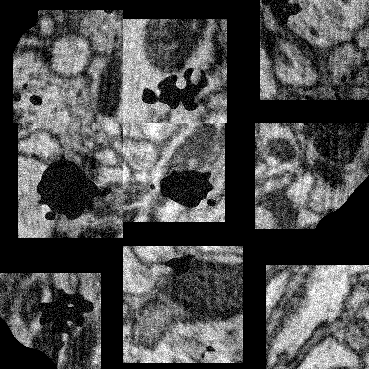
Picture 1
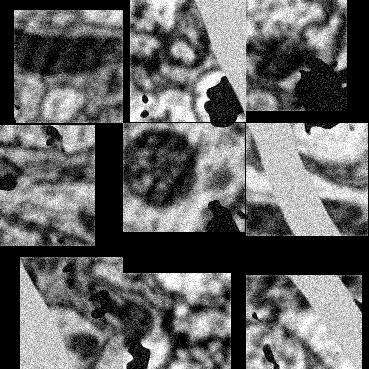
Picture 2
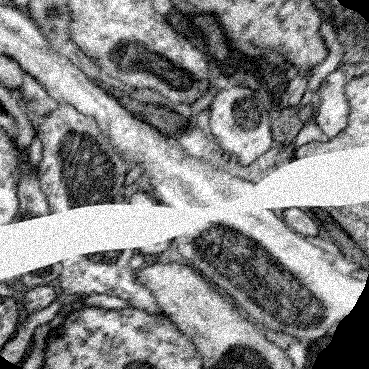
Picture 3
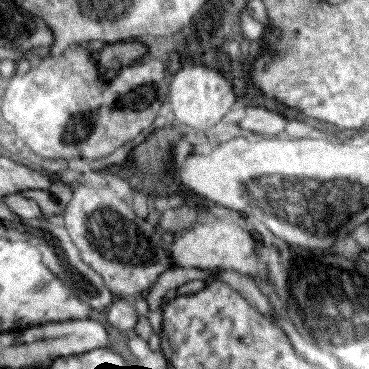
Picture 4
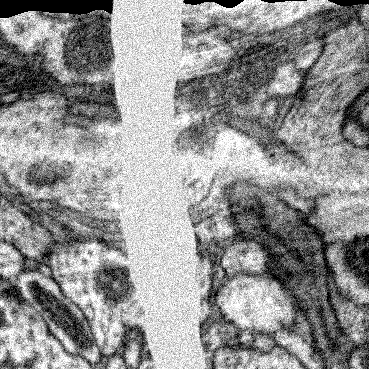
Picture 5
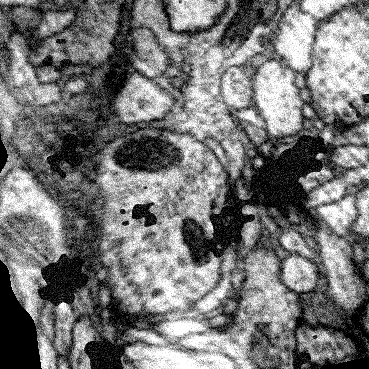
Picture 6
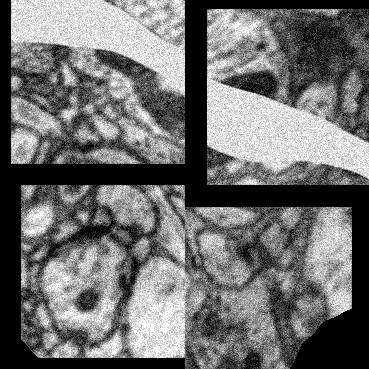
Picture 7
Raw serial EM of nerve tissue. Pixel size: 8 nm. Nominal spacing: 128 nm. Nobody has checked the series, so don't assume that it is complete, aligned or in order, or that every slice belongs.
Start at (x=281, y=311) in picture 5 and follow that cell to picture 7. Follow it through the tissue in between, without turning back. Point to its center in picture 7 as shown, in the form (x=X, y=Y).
(x=130, y=205)

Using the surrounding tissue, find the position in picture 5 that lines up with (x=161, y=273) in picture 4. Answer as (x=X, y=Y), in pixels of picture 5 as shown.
(x=217, y=322)

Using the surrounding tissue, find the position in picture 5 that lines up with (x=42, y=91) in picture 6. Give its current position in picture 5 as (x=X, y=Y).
(x=282, y=75)

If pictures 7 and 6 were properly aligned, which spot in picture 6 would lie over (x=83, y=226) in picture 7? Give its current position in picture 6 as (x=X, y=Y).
(x=320, y=125)

